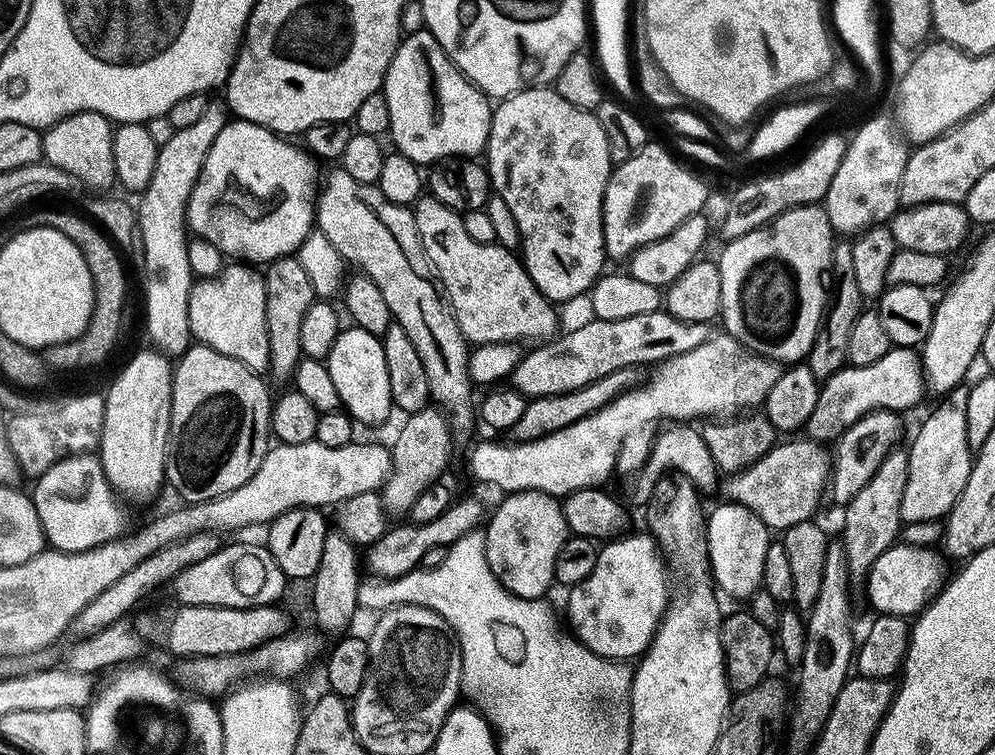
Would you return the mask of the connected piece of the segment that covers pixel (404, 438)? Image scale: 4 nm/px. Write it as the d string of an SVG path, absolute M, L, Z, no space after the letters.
M429 406L422 411L411 413L395 442L391 445L392 473L381 489L380 496L383 507L387 513L402 514L409 513L416 498L422 490L435 483L446 468L452 448L454 449L454 438L451 434L451 425L447 417L435 407Z

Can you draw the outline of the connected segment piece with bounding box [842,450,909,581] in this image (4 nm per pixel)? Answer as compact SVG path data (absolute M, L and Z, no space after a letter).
M893 450L889 452L880 467L877 468L876 473L873 474L873 478L858 492L856 497L845 505L842 543L847 552L849 577L853 581L863 581L877 558L897 541L898 530L902 528L900 518L902 490L906 484L906 474L908 473L907 451Z

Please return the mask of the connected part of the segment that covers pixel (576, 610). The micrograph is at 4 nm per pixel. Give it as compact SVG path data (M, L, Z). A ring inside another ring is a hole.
M625 534L607 541L600 548L598 562L590 578L567 589L571 635L603 660L632 662L642 657L670 603L670 572L664 566L665 557L648 534Z

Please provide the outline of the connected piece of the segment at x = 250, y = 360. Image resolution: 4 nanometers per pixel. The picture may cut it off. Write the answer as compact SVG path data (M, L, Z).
M243 263L231 266L215 278L201 279L190 290L190 330L194 334L200 332L200 300L208 296L208 347L242 361L250 369L260 370L265 367L268 351L268 337L264 335L264 277Z

